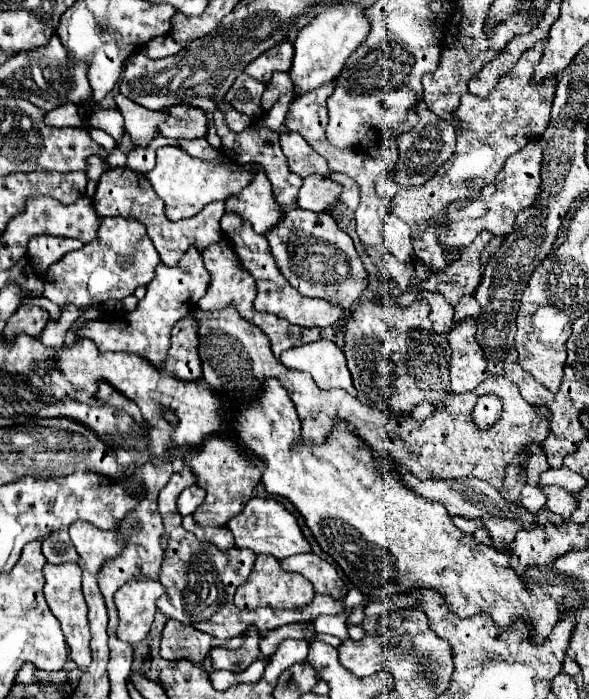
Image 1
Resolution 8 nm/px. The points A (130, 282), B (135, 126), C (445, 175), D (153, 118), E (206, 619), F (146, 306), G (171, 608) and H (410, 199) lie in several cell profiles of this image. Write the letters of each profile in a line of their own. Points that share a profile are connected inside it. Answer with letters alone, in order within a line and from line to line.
A
B D
C H
E G
F

